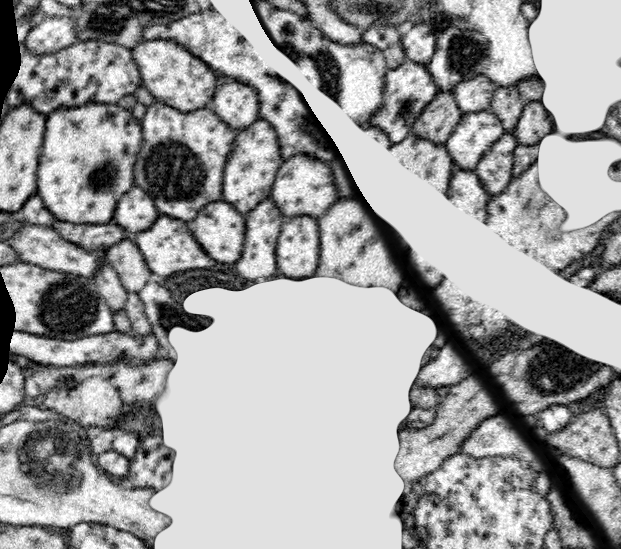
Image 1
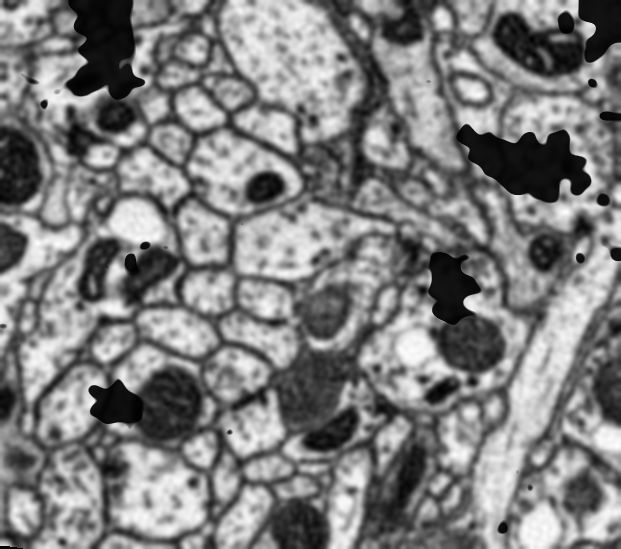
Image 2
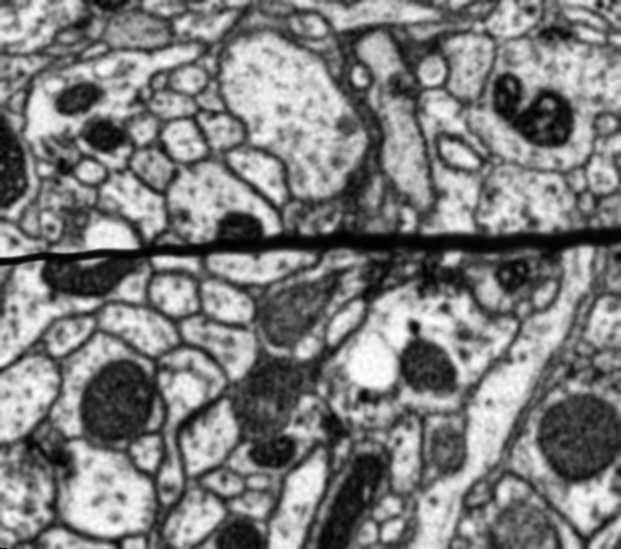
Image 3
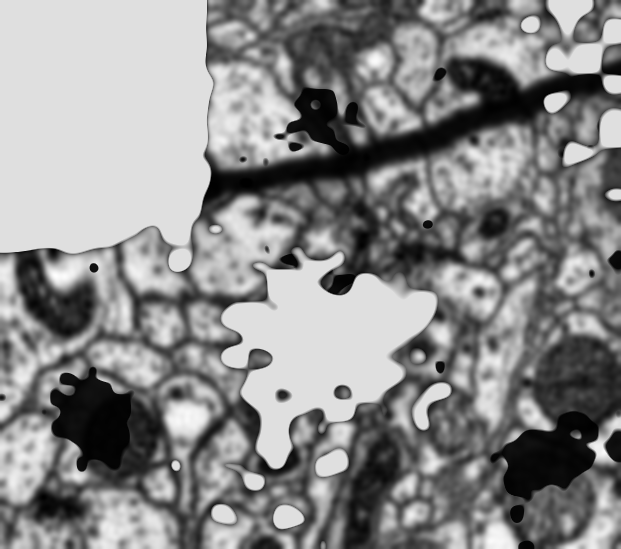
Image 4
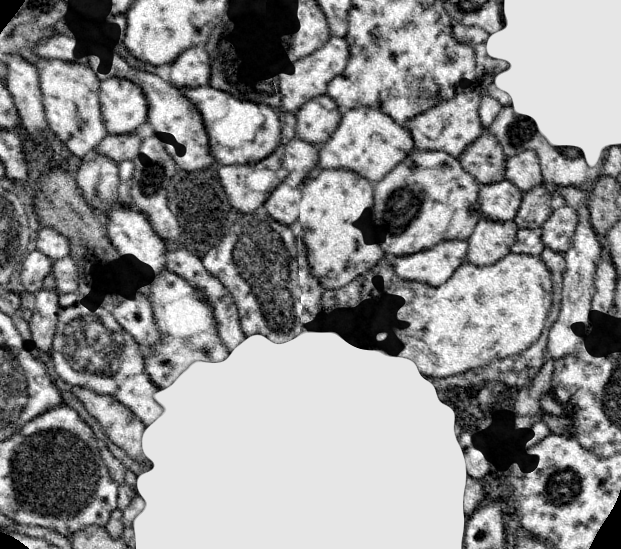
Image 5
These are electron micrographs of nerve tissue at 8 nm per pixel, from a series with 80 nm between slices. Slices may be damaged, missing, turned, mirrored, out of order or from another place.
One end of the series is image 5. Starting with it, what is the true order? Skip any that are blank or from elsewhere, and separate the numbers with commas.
5, 4, 3, 2, 1

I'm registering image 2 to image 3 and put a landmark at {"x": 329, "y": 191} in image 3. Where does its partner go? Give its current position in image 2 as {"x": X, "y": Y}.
{"x": 347, "y": 139}

